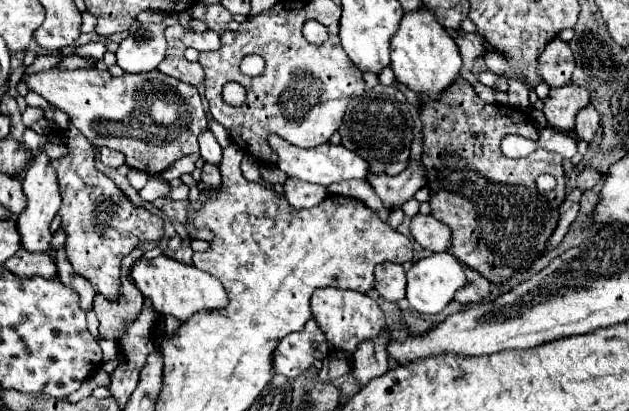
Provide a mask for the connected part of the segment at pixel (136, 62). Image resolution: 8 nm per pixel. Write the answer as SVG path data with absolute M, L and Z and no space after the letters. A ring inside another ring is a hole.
M157 23L135 25L115 53L117 65L127 73L145 73L157 69L167 51L163 31L165 29Z

